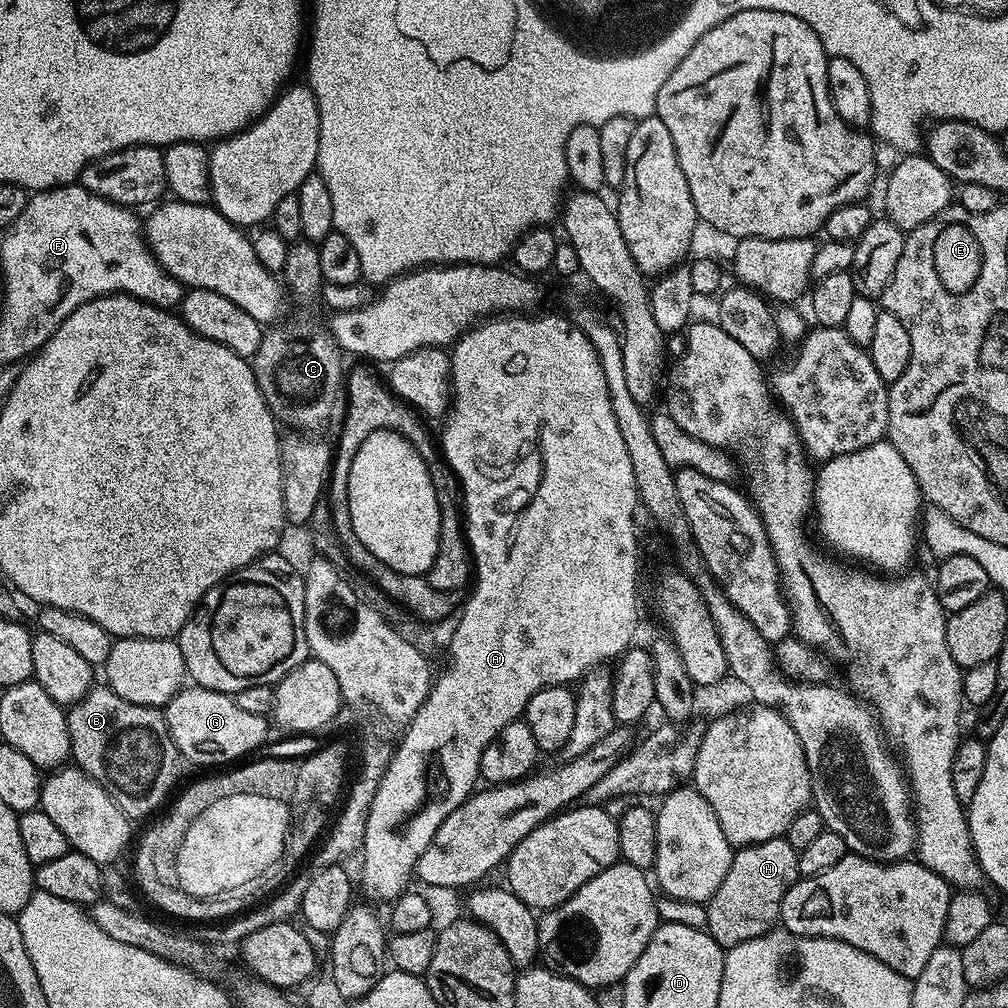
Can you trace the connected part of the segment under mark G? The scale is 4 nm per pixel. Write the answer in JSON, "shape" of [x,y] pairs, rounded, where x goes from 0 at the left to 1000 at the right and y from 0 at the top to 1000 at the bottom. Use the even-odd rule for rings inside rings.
{"shape":[[[184,681],[162,703],[171,735],[184,755],[226,760],[245,751],[266,730],[267,715],[256,708],[232,700],[229,689],[193,681]],[[238,750],[238,751],[237,751]],[[230,754],[230,755],[229,755]]]}

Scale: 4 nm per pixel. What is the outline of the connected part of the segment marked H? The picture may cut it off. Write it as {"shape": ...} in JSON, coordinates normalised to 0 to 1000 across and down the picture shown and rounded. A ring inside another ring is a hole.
{"shape":[[[780,831],[761,833],[755,837],[740,837],[726,846],[724,863],[716,871],[716,879],[700,895],[702,915],[700,924],[721,942],[744,931],[767,924],[774,913],[774,894],[785,877],[795,872],[790,854],[792,846]]]}

